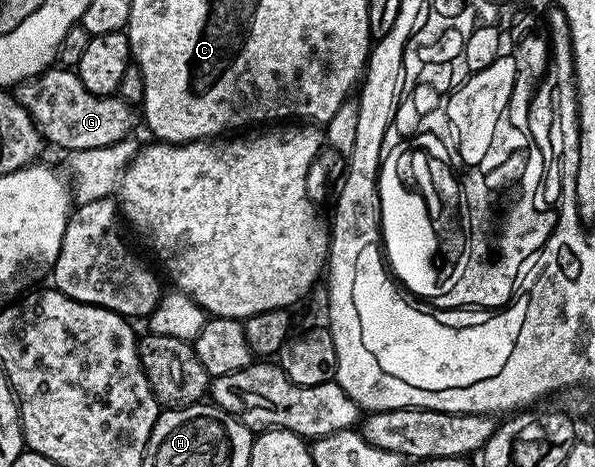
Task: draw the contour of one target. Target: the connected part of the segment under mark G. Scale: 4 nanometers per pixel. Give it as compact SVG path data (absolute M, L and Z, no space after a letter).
M52 68L25 82L20 82L17 87L19 103L31 114L35 126L43 136L44 143L60 146L63 152L84 150L85 148L105 148L109 144L117 144L127 138L126 134L135 126L137 114L133 111L132 103L124 102L118 96L100 96L89 92L85 84L81 84L78 73L71 68Z

